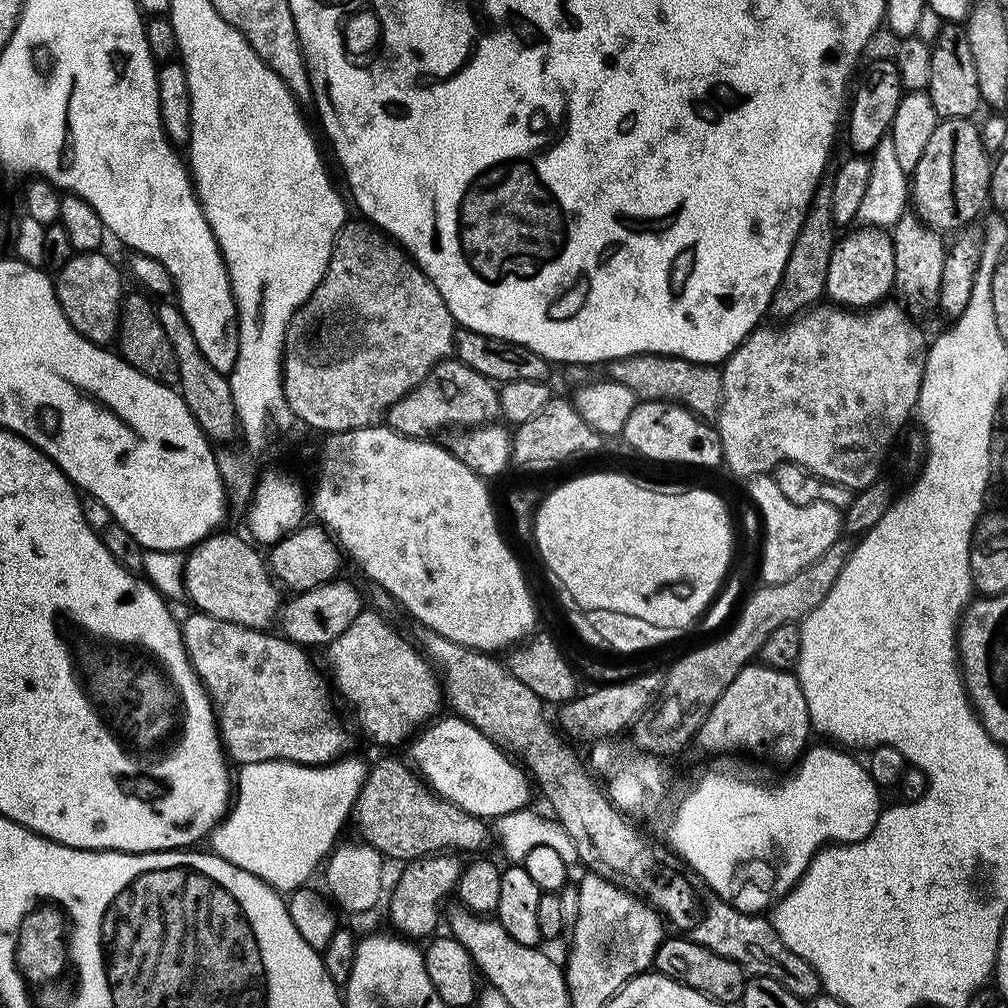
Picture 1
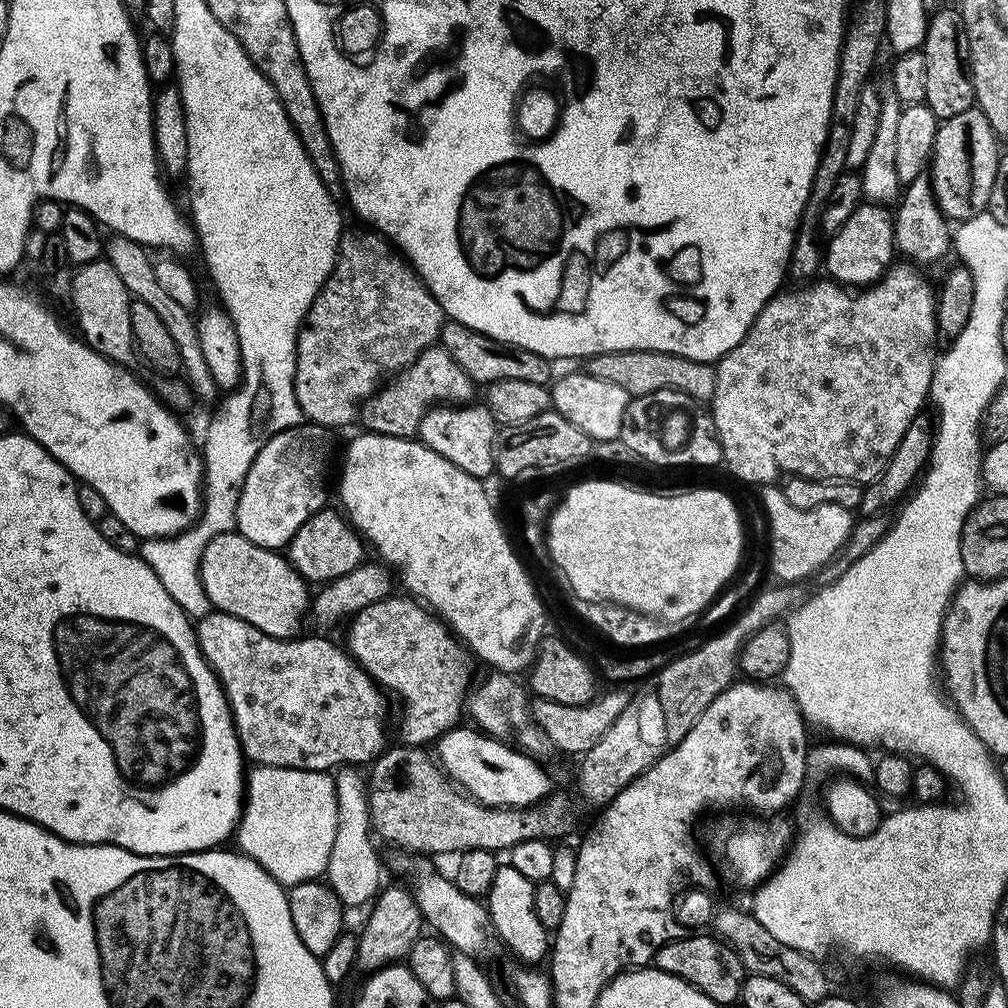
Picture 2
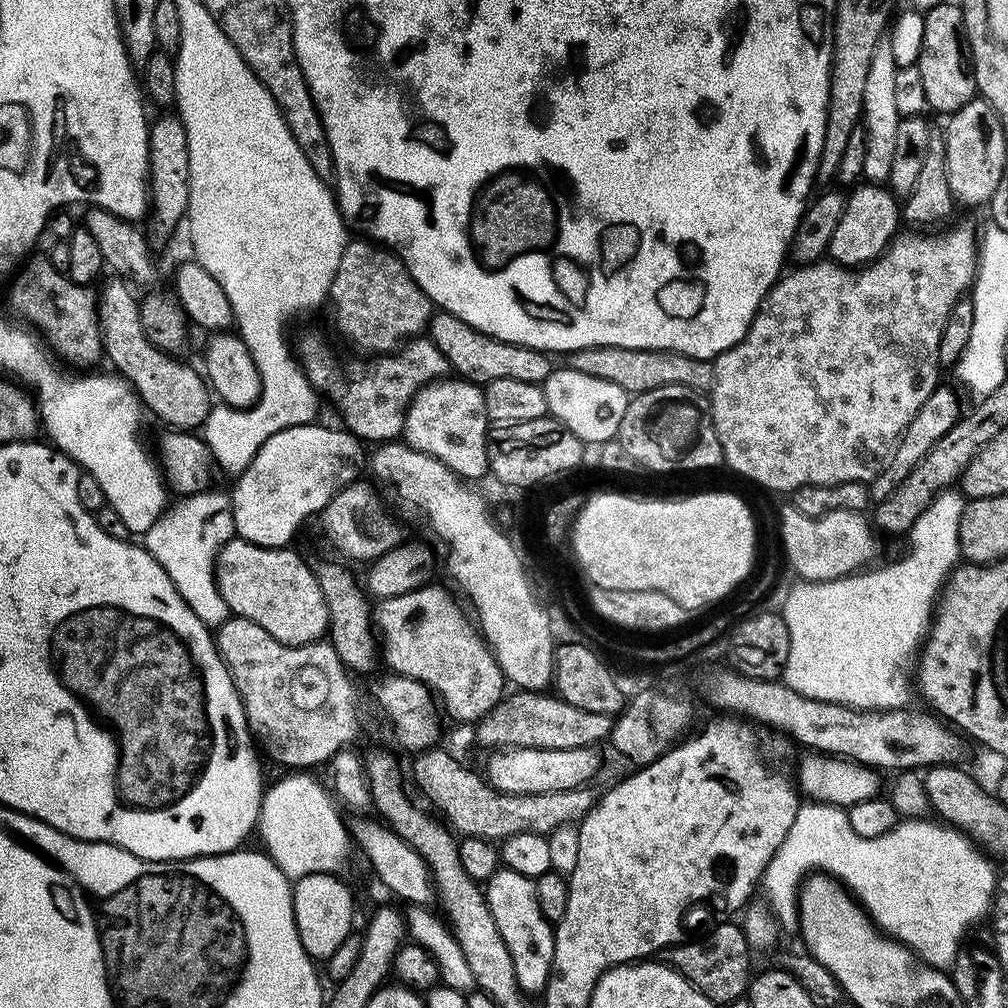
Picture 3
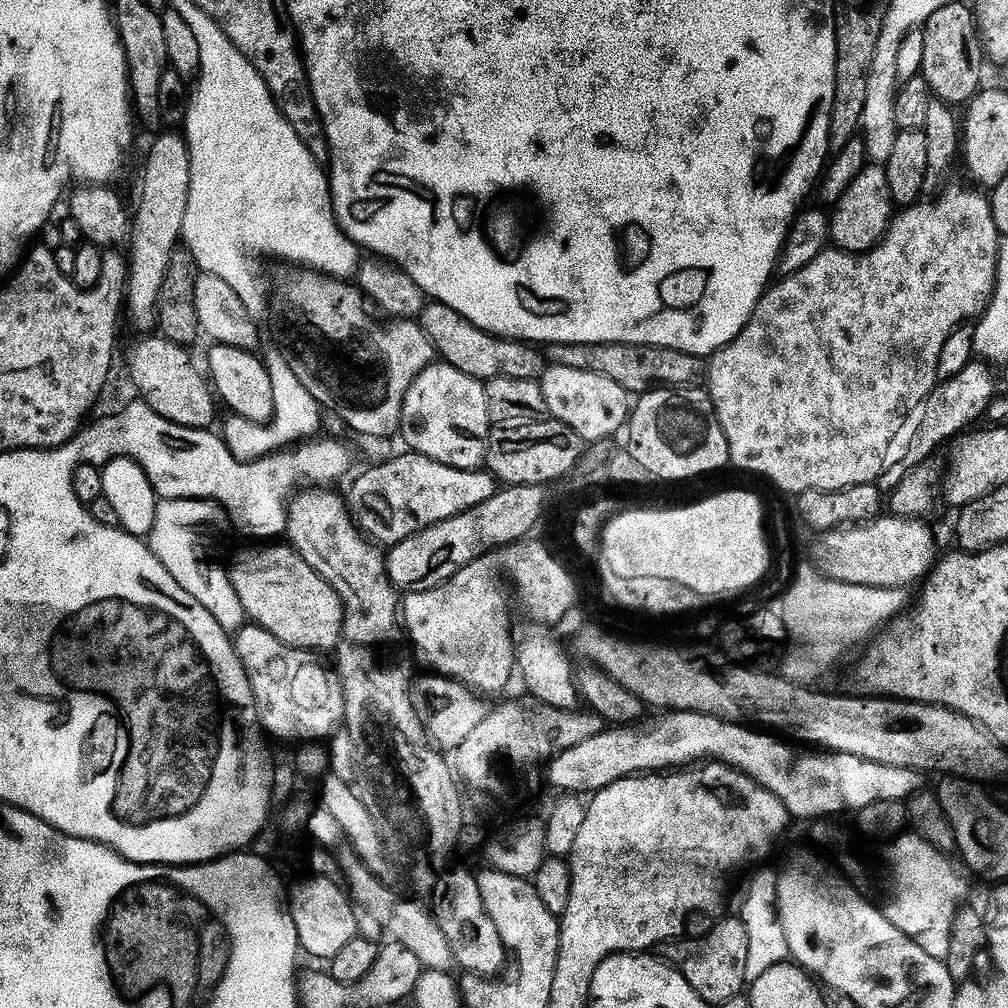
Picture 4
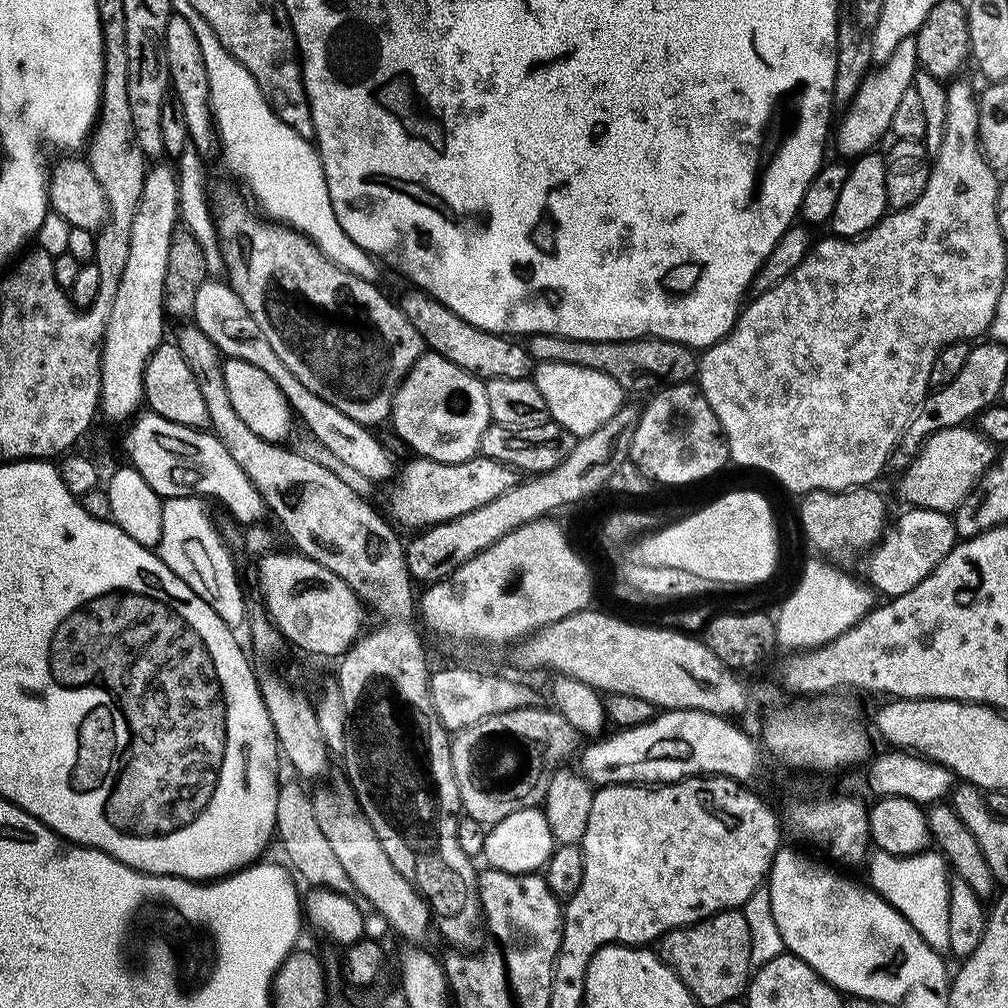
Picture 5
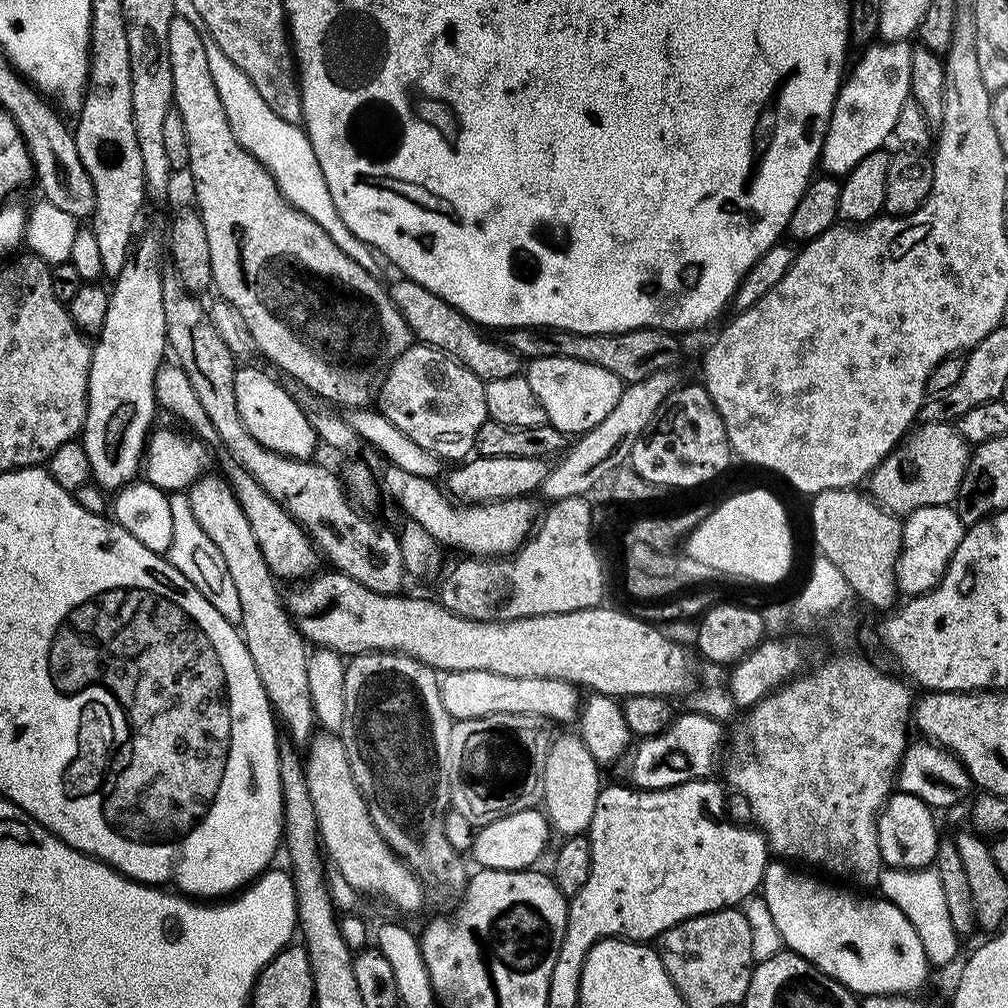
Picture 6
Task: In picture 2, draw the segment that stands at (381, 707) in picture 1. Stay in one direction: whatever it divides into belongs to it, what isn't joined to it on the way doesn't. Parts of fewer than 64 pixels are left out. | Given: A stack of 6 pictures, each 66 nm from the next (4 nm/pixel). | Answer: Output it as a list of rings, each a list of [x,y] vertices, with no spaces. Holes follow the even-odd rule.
[[[393,594],[360,609],[351,617],[349,624],[352,625],[348,628],[346,648],[352,659],[384,689],[385,693],[393,697],[396,695],[404,703],[404,713],[400,716],[399,739],[405,745],[420,746],[428,742],[424,740],[439,741],[444,733],[461,723],[460,707],[465,707],[469,699],[470,685],[473,683],[473,661],[467,647],[435,612],[407,595]]]

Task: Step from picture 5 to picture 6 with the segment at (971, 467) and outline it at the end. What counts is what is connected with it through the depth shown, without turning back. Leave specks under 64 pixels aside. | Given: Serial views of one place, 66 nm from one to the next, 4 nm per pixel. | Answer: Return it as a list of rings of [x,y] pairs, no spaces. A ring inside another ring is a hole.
[[[921,423],[872,471],[867,491],[887,512],[910,514],[922,506],[951,505],[966,474],[970,445],[952,424]]]

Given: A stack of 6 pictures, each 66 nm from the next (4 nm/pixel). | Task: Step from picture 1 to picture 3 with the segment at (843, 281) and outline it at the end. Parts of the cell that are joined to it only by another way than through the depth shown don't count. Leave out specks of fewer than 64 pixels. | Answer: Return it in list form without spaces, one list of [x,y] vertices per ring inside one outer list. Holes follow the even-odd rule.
[[[880,182],[861,183],[853,187],[847,197],[846,210],[842,210],[842,222],[838,222],[838,230],[834,230],[834,235],[830,237],[828,256],[843,268],[863,268],[865,264],[877,260],[897,235],[902,224],[902,204]]]

